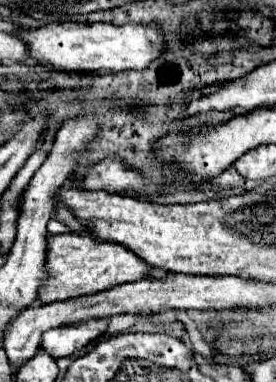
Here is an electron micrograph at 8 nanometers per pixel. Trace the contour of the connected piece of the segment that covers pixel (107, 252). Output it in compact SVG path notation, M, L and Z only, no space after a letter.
M58 234L58 236L48 236L46 274L48 274L46 280L38 288L38 298L42 304L52 304L78 296L90 296L108 290L110 286L142 280L148 276L148 264L120 244L96 242L90 236L78 236L78 234Z

